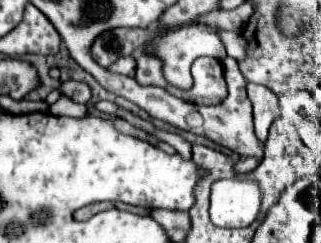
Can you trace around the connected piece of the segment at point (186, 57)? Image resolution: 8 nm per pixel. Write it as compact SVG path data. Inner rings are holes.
M192 25L192 27L178 29L178 31L170 31L164 37L158 37L156 41L152 41L144 51L148 51L150 55L156 55L164 63L164 79L168 79L168 83L172 83L174 87L180 87L180 89L192 87L190 65L196 57L208 55L208 57L214 57L220 61L226 59L226 49L224 49L220 37L216 35L216 29L208 27L208 25Z

